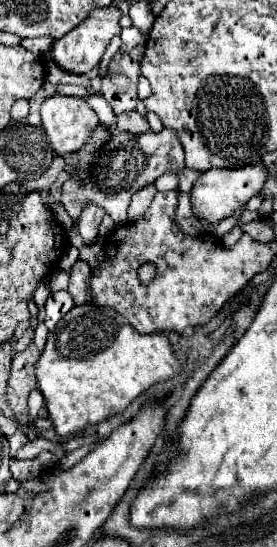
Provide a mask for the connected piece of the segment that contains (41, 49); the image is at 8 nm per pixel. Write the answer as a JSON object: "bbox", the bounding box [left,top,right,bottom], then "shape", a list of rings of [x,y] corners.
{"bbox":[21,36,55,54],"shape":[[[43,36],[43,38],[23,38],[21,40],[21,46],[29,52],[35,52],[35,54],[45,54],[51,46],[53,46],[55,40],[51,40],[49,36]]]}

